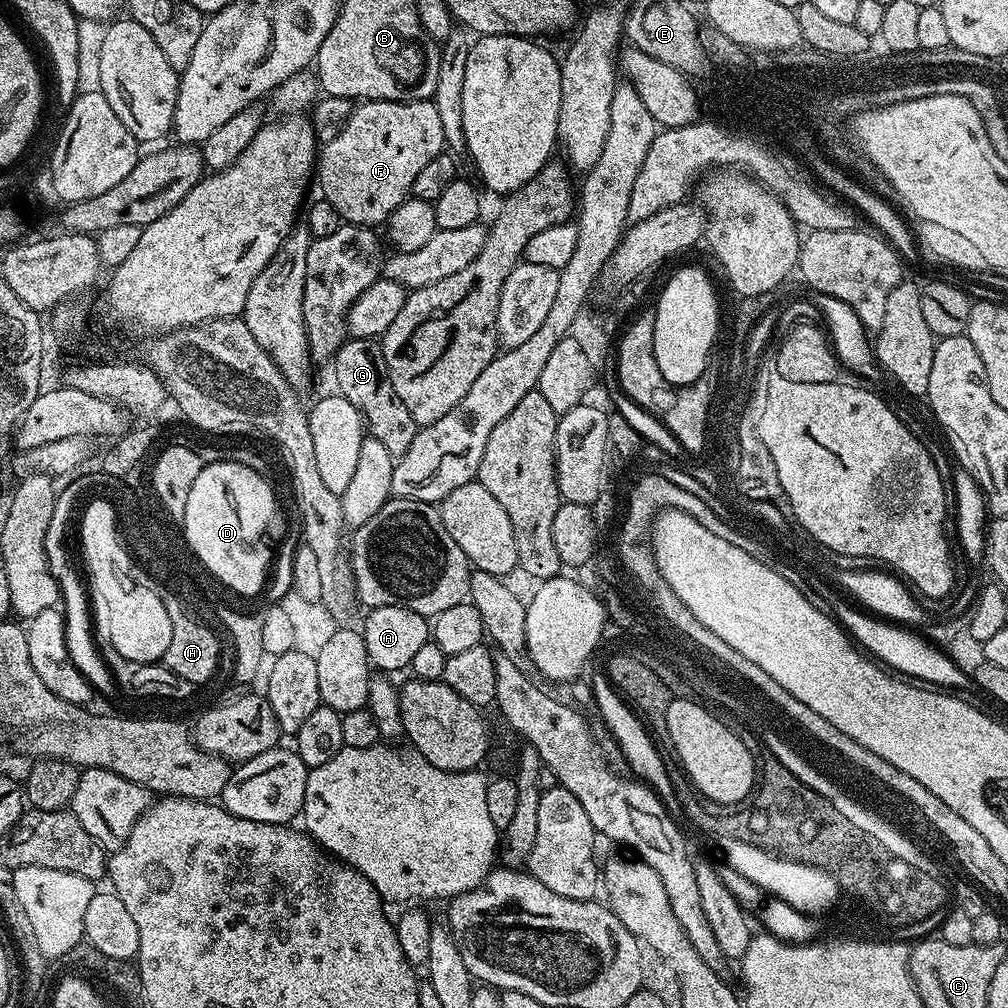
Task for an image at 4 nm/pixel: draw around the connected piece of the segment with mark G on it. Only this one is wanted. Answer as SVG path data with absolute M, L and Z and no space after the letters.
M345 339L334 357L336 364L335 391L358 410L364 420L367 435L378 438L386 450L390 450L393 458L398 458L414 442L418 425L410 418L410 410L402 406L402 398L394 394L394 386L386 370L386 358L383 347L376 340Z

